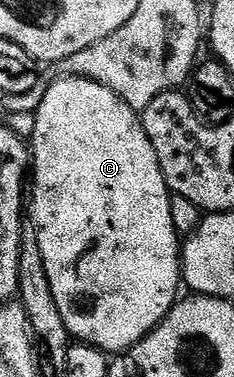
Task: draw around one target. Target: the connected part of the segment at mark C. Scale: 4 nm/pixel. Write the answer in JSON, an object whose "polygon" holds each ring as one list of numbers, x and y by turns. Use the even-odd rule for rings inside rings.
{"polygon":[[61,76,52,85,46,87,43,98,39,102,33,120,33,144,31,140,31,188,33,184,33,216,31,223,37,227,39,251,43,253,43,266,47,266,47,282,51,282,51,294,55,294,55,302,59,305,59,315,63,318,63,326,67,326,70,337,82,344,89,344,106,354,120,354,135,346,167,314,179,299,183,281,181,278,182,241,172,222,170,193,167,182,163,178,163,170,159,166,159,158,155,154,155,146,151,146,151,138,147,138,147,130,141,125,139,113,119,94,107,90,107,86,99,86,94,80,84,80,78,76]]}

